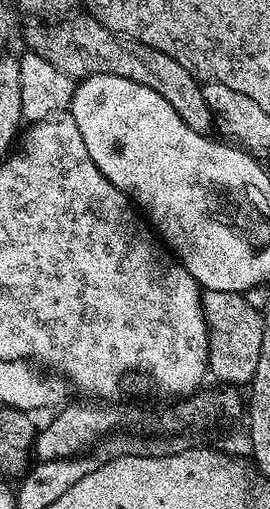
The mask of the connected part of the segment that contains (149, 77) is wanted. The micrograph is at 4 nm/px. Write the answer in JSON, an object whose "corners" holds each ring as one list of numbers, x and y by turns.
{"corners":[[94,17,75,18,43,21,40,27,29,28,26,46,76,81,88,79,91,75,112,75,129,77,129,81,137,81,137,85,149,85,149,89,157,89,157,93,161,93,161,97,165,97,165,101,177,109,181,121,185,121,189,129,204,133,212,130,213,116,203,96,200,80,193,78,189,69,185,69,173,57,161,53,161,49,153,49,149,45,141,45,141,41,113,33]]}

